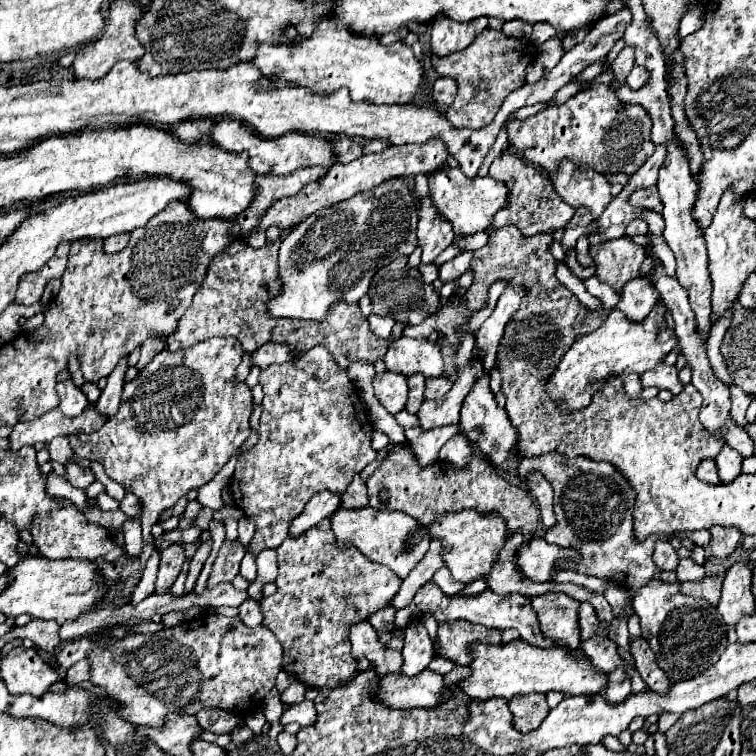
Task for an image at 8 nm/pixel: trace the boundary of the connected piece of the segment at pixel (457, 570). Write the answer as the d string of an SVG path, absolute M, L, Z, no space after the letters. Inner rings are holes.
M462 510L454 514L440 516L430 528L428 528L432 538L442 540L442 558L448 570L452 572L454 580L470 584L476 578L486 576L490 572L494 560L498 558L502 546L510 538L510 532L506 532L506 520L500 516L478 516L474 510Z

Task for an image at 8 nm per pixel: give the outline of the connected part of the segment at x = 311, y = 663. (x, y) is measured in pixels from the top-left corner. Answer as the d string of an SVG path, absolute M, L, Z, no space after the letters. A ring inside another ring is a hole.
M330 518L322 520L322 524L316 524L314 528L306 530L302 536L286 538L278 552L278 578L276 578L276 594L266 596L260 602L262 610L262 626L270 628L278 642L284 648L284 660L282 670L294 676L296 680L304 682L308 686L318 687L321 691L335 688L349 680L358 670L358 660L353 658L348 640L348 628L356 620L366 620L374 612L386 608L394 594L400 588L400 578L390 572L390 568L374 564L358 552L358 548L338 548L334 544L334 532L330 532Z

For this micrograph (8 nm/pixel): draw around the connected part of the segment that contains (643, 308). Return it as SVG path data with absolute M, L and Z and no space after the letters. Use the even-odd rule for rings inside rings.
M636 278L622 288L622 298L616 304L616 310L620 310L628 320L642 322L656 304L656 292L648 284L646 278Z

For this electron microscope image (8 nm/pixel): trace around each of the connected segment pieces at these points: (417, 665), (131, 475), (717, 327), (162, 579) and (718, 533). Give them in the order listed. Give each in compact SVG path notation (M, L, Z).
M418 622L410 624L404 630L404 636L406 636L406 642L402 648L402 658L404 658L402 672L412 678L428 668L430 660L434 658L434 648L426 628L422 628L422 624Z
M210 338L202 344L196 344L194 348L180 352L162 350L152 358L152 362L144 370L138 372L134 380L126 382L120 410L114 418L106 420L106 424L100 430L88 434L86 442L82 442L82 434L68 436L76 454L100 462L114 482L122 484L126 492L132 492L140 498L144 548L136 556L136 560L142 560L142 568L146 564L146 556L158 550L150 534L150 528L158 520L158 514L174 506L178 498L182 498L190 490L196 490L210 478L214 478L252 432L248 424L252 392L248 384L240 382L236 376L236 368L242 360L242 354L242 344L238 344L238 340L234 338Z
M730 316L718 320L718 322L714 324L714 328L712 328L710 336L708 336L708 344L706 344L706 346L708 346L708 360L710 360L710 364L712 364L712 370L714 370L716 378L722 380L724 384L732 384L732 376L728 374L726 364L724 364L724 358L722 358L722 354L720 354L720 342L722 342L722 338L724 338L724 334L726 334L728 324L730 324Z
M172 544L172 546L162 550L162 562L160 562L160 568L158 568L156 590L154 590L158 596L170 592L174 580L182 572L184 560L186 560L186 556L182 552L182 544Z
M710 528L710 534L712 534L710 548L712 554L718 558L730 556L742 540L742 534L736 528Z

